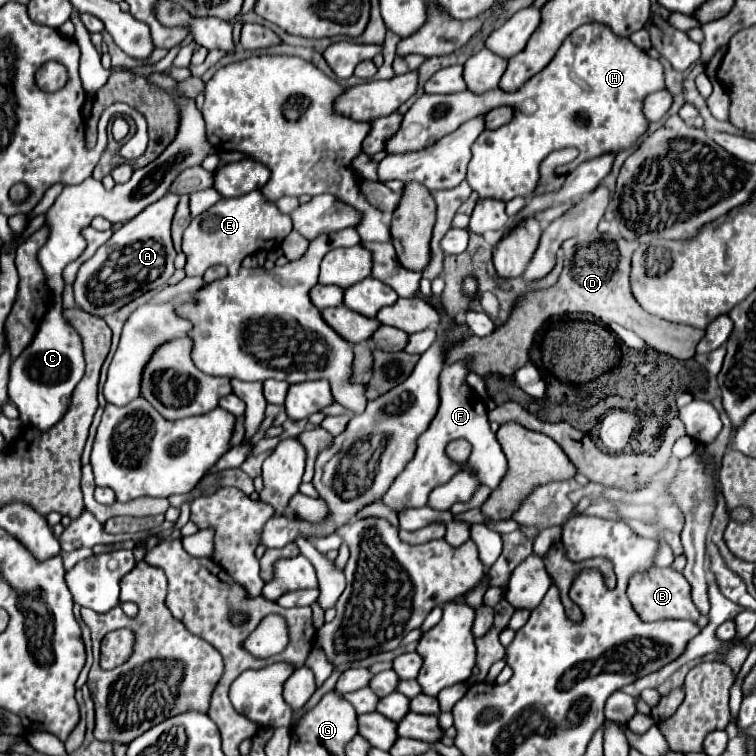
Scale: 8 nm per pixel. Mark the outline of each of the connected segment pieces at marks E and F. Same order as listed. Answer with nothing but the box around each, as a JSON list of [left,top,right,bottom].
[[182,191,292,275],[382,357,506,511]]

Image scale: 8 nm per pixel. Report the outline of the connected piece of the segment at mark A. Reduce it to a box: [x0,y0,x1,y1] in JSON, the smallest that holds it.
[74,193,180,317]

